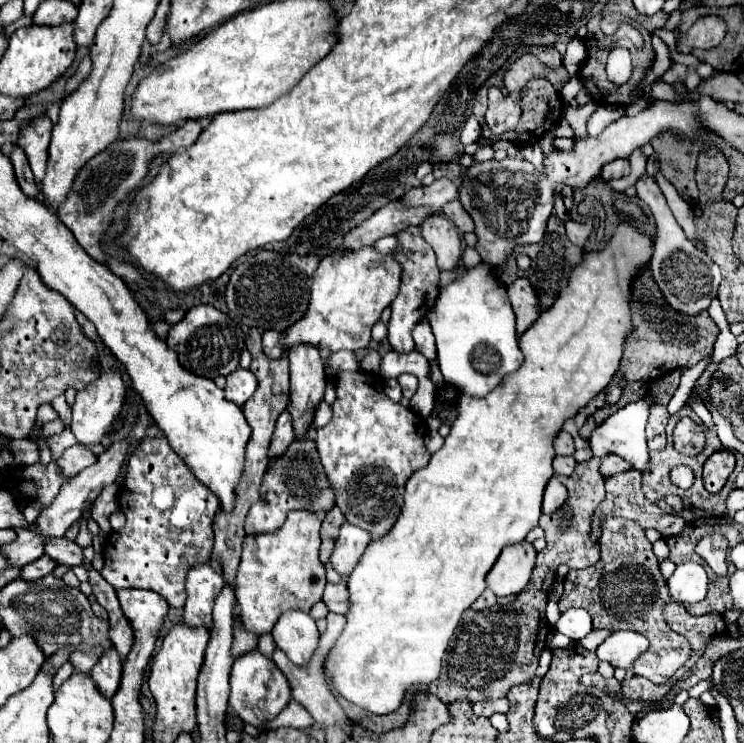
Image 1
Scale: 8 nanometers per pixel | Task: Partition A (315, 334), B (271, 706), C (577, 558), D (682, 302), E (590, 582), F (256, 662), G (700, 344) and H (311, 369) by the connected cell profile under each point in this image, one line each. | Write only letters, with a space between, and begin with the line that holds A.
A
B F
C
D
E
G
H

